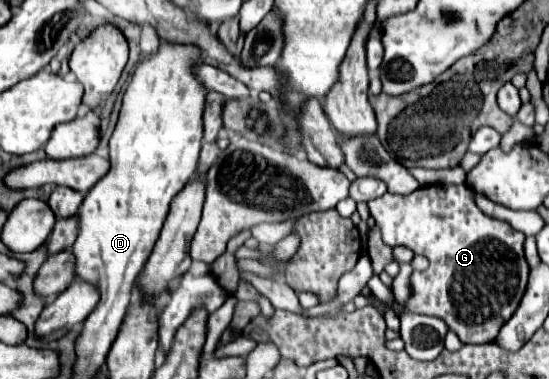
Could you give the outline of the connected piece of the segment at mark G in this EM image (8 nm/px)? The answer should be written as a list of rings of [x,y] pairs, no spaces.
[[[433,184],[421,186],[407,196],[383,194],[381,198],[369,200],[371,216],[375,218],[385,244],[403,244],[415,254],[429,258],[425,272],[413,271],[411,275],[411,298],[409,310],[425,316],[443,318],[447,326],[459,336],[463,344],[487,344],[497,338],[499,328],[513,316],[521,302],[527,280],[527,260],[523,254],[525,234],[513,230],[507,222],[495,220],[483,214],[477,204],[473,190],[467,184]]]

